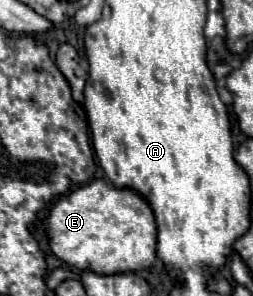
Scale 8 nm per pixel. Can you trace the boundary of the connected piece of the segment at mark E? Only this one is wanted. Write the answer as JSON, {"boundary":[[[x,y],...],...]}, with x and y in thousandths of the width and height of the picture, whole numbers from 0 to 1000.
{"boundary":[[[375,605],[233,672],[170,753],[217,868],[312,916],[368,916],[391,929],[518,922],[613,882],[621,767],[605,713],[573,672],[518,639],[462,645],[415,611]]]}

